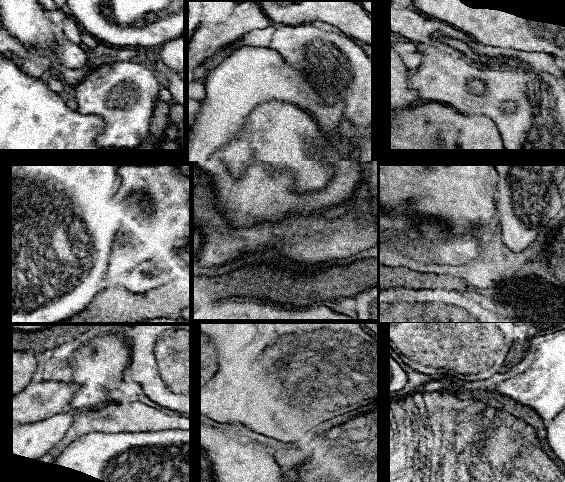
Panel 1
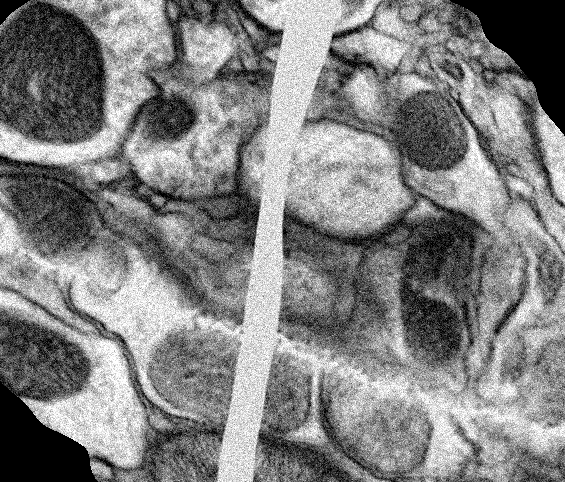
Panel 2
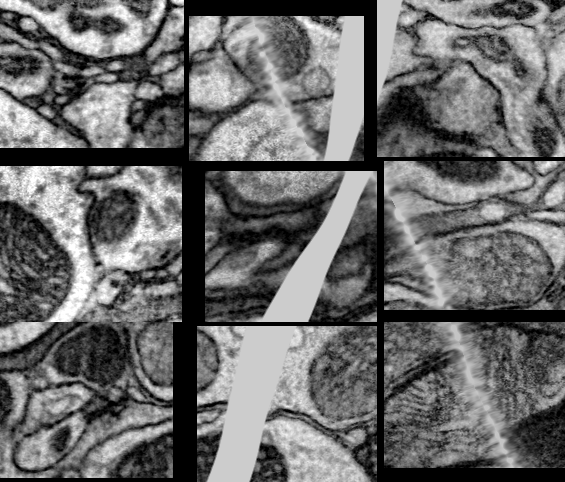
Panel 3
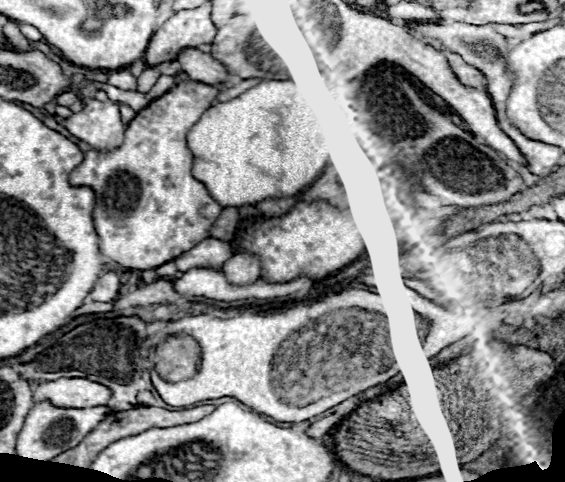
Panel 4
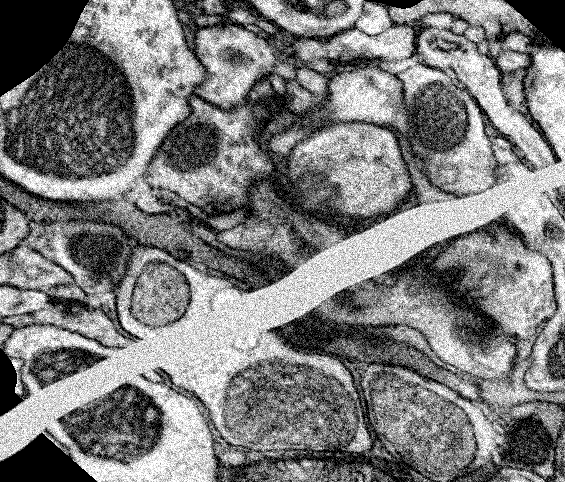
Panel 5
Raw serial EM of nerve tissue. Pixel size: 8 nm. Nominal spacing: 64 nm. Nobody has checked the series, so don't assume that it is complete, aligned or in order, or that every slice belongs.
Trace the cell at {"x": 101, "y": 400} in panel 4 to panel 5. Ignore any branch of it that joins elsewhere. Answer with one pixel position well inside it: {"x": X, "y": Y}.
{"x": 24, "y": 269}

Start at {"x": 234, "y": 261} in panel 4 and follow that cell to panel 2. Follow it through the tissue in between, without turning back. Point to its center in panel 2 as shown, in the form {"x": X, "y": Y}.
{"x": 223, "y": 250}

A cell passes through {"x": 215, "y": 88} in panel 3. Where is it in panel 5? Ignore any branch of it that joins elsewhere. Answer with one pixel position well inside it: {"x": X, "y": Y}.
{"x": 372, "y": 96}

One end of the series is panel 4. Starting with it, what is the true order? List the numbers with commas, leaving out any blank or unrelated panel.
4, 2, 3, 5, 1

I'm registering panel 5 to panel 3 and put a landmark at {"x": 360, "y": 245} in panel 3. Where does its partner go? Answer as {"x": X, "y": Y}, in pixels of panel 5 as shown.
{"x": 355, "y": 302}

